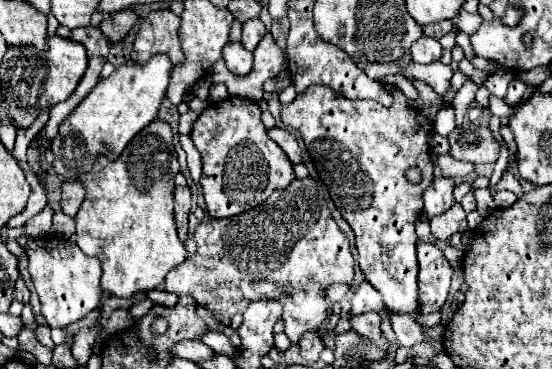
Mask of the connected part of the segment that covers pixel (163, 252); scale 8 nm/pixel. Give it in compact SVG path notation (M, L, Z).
M156 119L146 125L120 153L120 157L108 159L98 155L90 173L82 177L86 185L86 199L76 215L76 237L78 247L86 255L96 255L102 261L102 289L116 297L132 297L136 291L156 289L164 283L170 269L186 259L186 247L176 233L176 223L172 215L174 205L174 177L178 175L178 155L174 151L172 125L168 121Z

